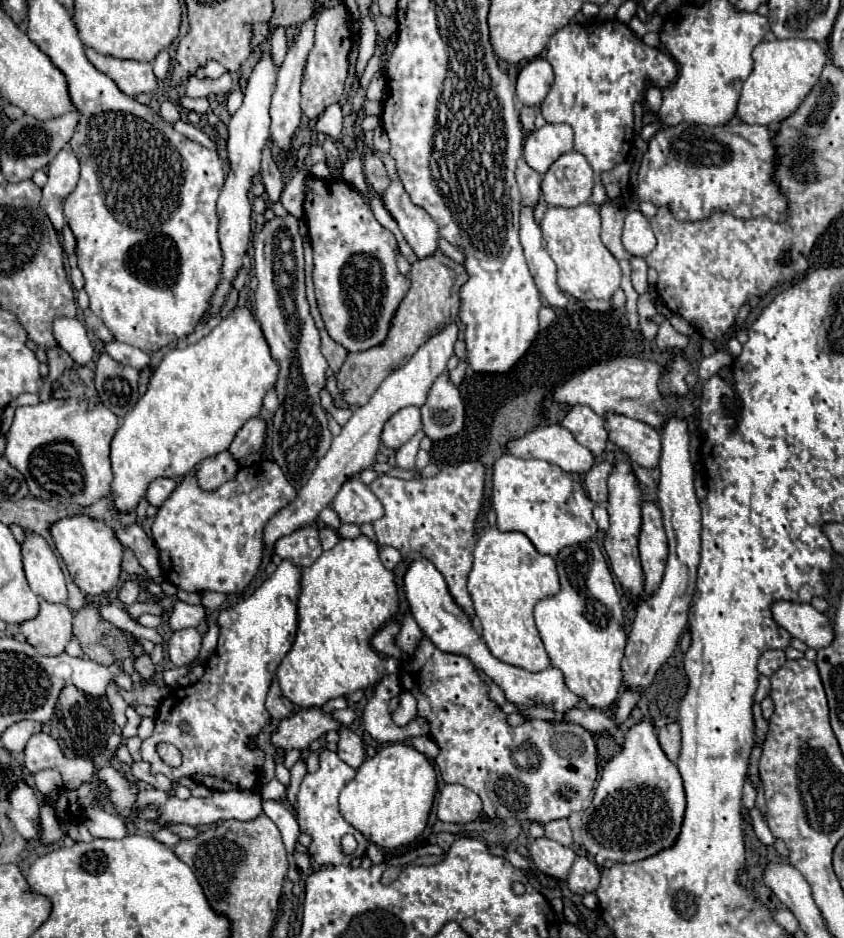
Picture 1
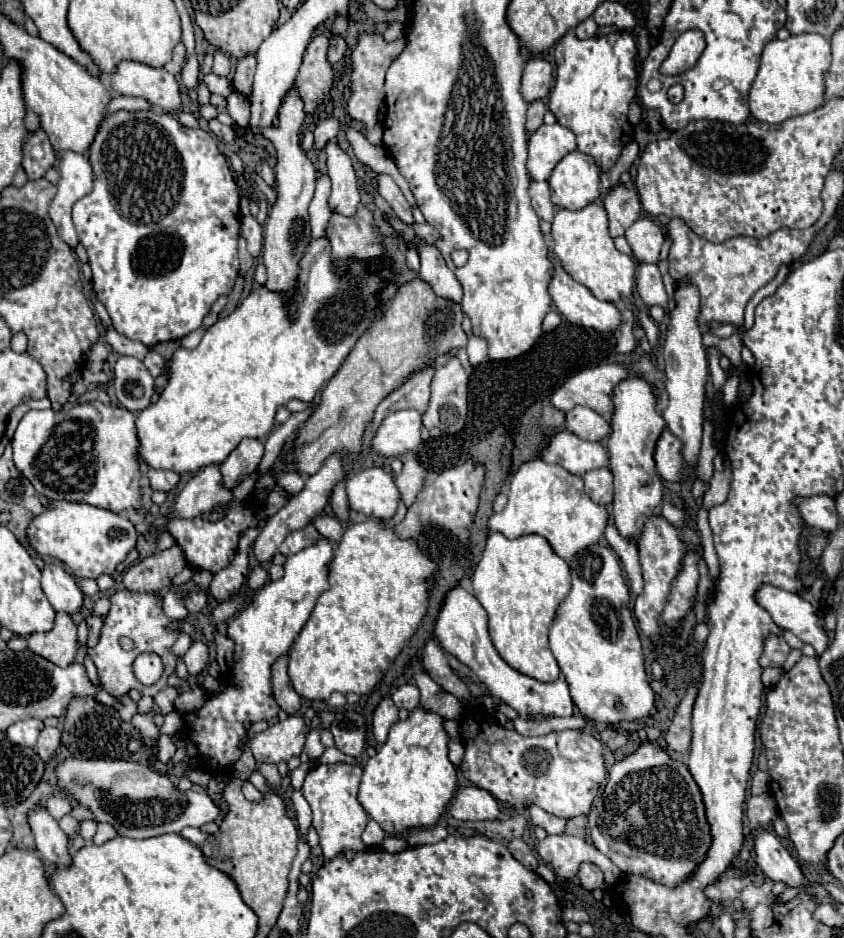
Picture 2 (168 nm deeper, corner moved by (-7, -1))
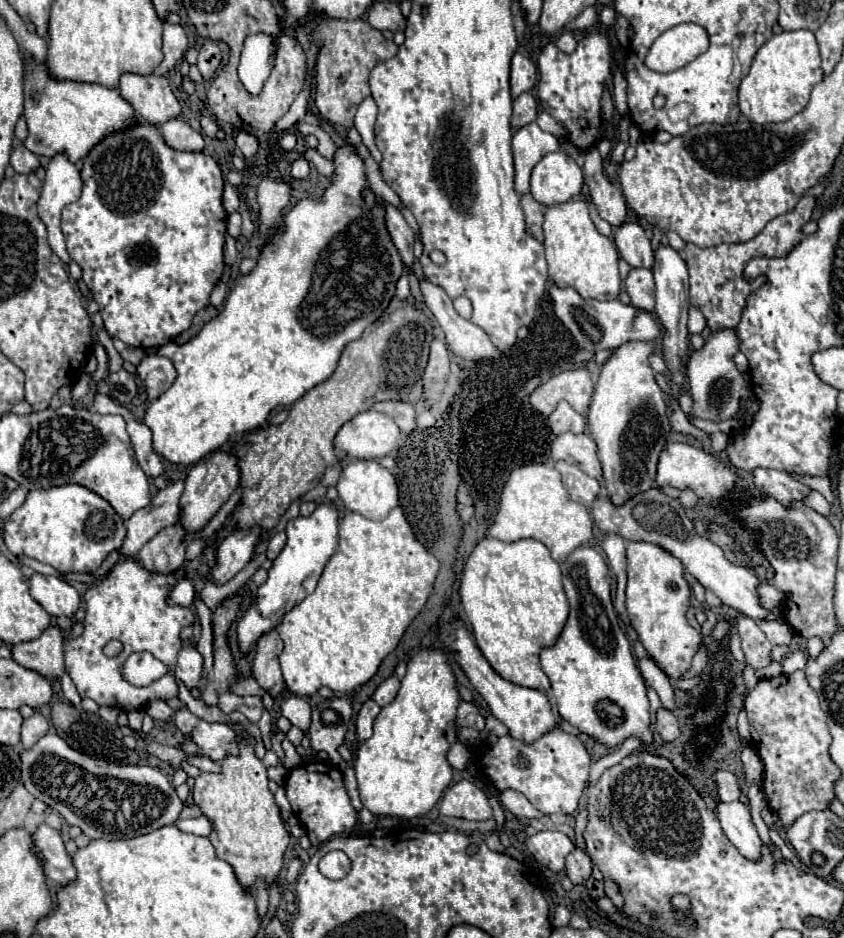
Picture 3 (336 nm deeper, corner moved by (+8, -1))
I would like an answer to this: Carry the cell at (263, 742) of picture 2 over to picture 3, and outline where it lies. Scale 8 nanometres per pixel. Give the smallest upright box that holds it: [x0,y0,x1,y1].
[191,721,241,761]

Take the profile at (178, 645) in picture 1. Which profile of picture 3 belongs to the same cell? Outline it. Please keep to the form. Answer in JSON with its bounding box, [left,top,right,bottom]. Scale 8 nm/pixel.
[175,645,203,689]

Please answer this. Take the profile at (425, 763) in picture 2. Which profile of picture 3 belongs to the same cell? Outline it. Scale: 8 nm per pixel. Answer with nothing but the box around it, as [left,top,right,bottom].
[355,649,461,819]

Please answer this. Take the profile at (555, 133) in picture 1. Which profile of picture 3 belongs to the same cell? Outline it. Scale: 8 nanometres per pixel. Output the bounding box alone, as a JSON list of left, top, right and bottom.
[513,123,561,193]

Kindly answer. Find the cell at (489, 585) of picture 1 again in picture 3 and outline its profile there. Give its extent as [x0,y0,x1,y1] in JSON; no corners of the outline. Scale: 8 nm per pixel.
[459,537,569,691]

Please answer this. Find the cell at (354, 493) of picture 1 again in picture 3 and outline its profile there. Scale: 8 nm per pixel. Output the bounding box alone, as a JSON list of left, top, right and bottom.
[335,461,399,519]

